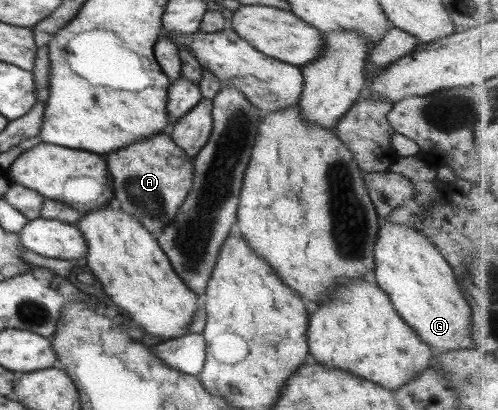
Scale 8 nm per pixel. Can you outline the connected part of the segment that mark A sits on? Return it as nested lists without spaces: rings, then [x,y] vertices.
[[[168,132],[157,133],[148,139],[137,140],[126,147],[106,154],[104,157],[110,173],[113,196],[120,204],[120,210],[131,215],[151,234],[163,229],[175,218],[184,198],[192,187],[193,160],[190,159],[173,141]]]

